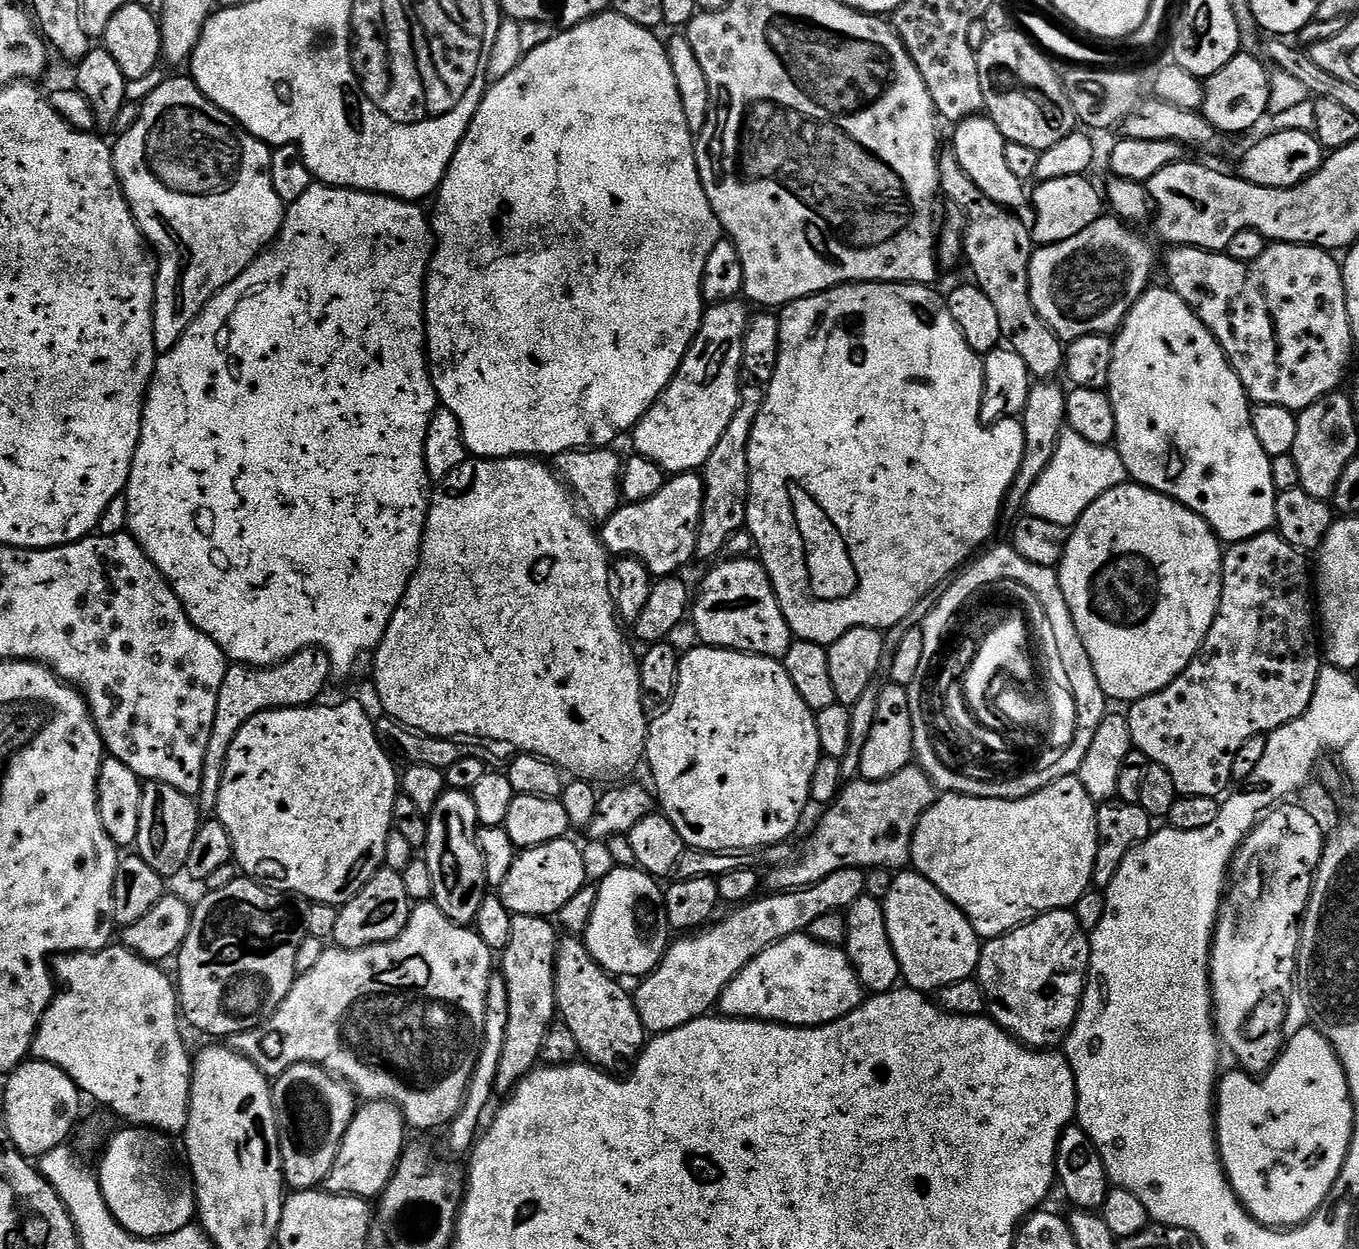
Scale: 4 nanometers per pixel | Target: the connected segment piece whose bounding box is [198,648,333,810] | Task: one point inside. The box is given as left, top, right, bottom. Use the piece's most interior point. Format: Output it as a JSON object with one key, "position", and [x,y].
{"position":[297,682]}

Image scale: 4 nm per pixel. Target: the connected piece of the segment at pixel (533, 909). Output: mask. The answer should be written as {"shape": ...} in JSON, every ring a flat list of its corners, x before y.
{"shape":[[572,838,546,842,542,846,523,849,517,855,514,866,510,866,510,874,506,874,506,882,498,886,500,900,506,910,513,916,555,917,586,886,588,875,586,866,582,866,581,845,575,844]]}

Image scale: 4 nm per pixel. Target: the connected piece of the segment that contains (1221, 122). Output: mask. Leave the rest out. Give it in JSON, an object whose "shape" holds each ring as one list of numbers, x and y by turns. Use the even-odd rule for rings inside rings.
{"shape":[[1241,50,1236,53,1234,58,1230,58,1230,62,1226,62,1226,66,1222,66,1222,70,1218,70,1218,74,1207,77,1204,80,1204,106,1202,114,1215,126,1217,133,1248,132,1260,119,1269,115,1267,102,1270,99,1270,72,1269,69,1264,69,1263,63,1265,64,1265,61,1259,55,1252,55]]}

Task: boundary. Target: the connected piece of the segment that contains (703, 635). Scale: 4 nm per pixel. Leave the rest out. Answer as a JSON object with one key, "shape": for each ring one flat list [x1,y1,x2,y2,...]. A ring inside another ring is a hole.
{"shape":[[728,558,724,562,709,570,690,608,690,621,697,628,699,643,710,648,729,648,731,652,750,652,754,656,768,656,771,660,783,661,794,637,782,614,782,606,767,570,756,558]]}

